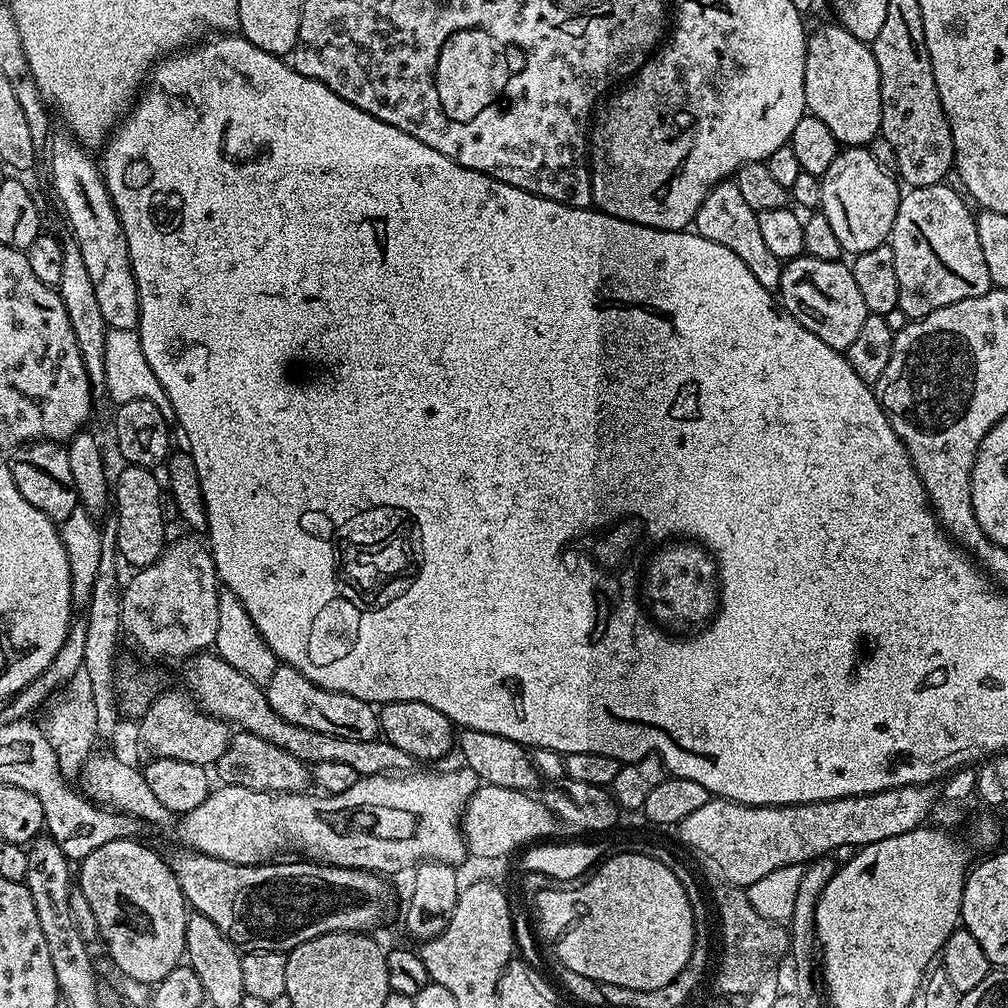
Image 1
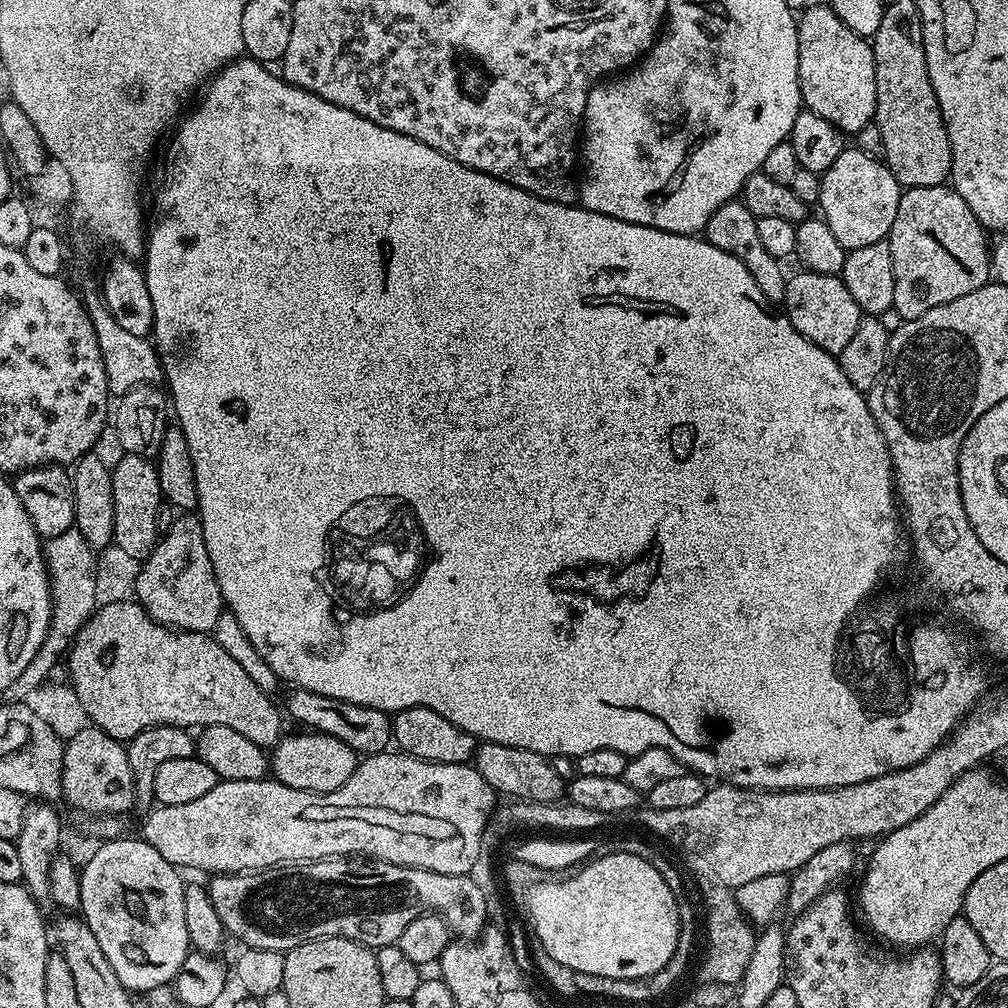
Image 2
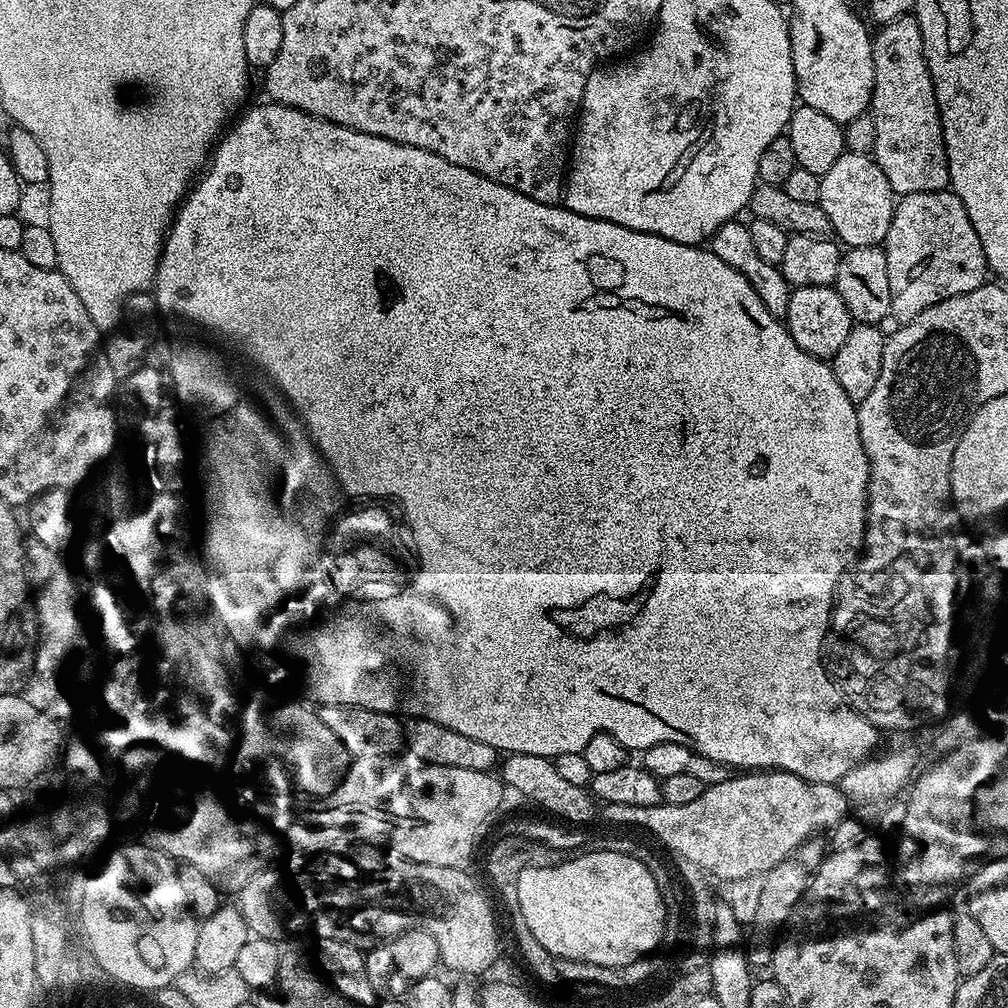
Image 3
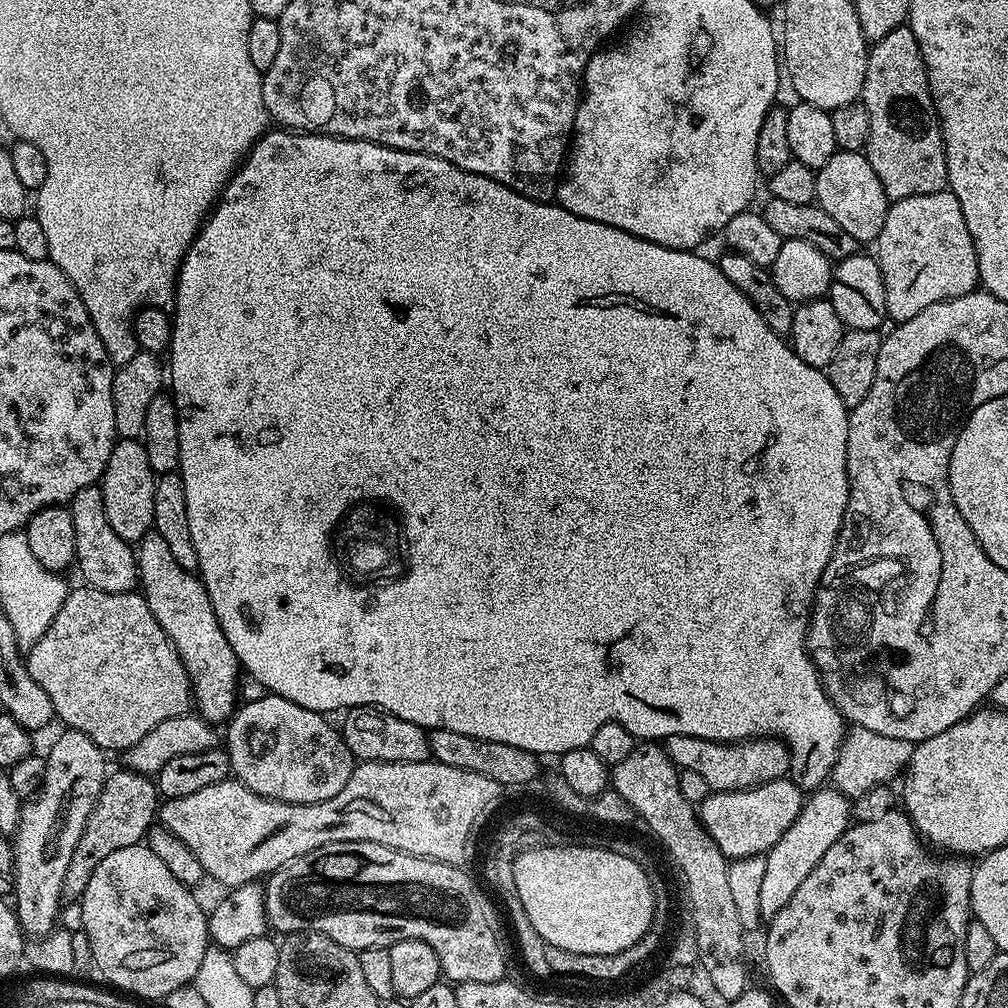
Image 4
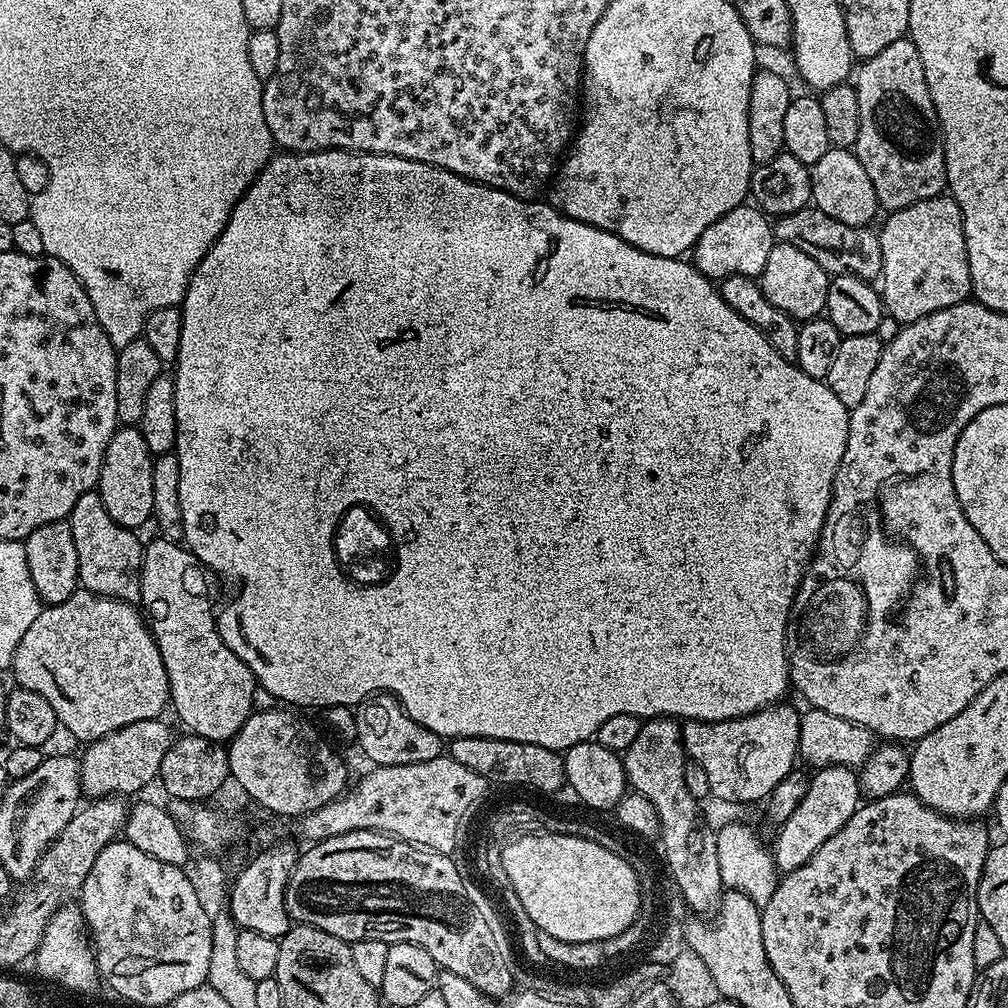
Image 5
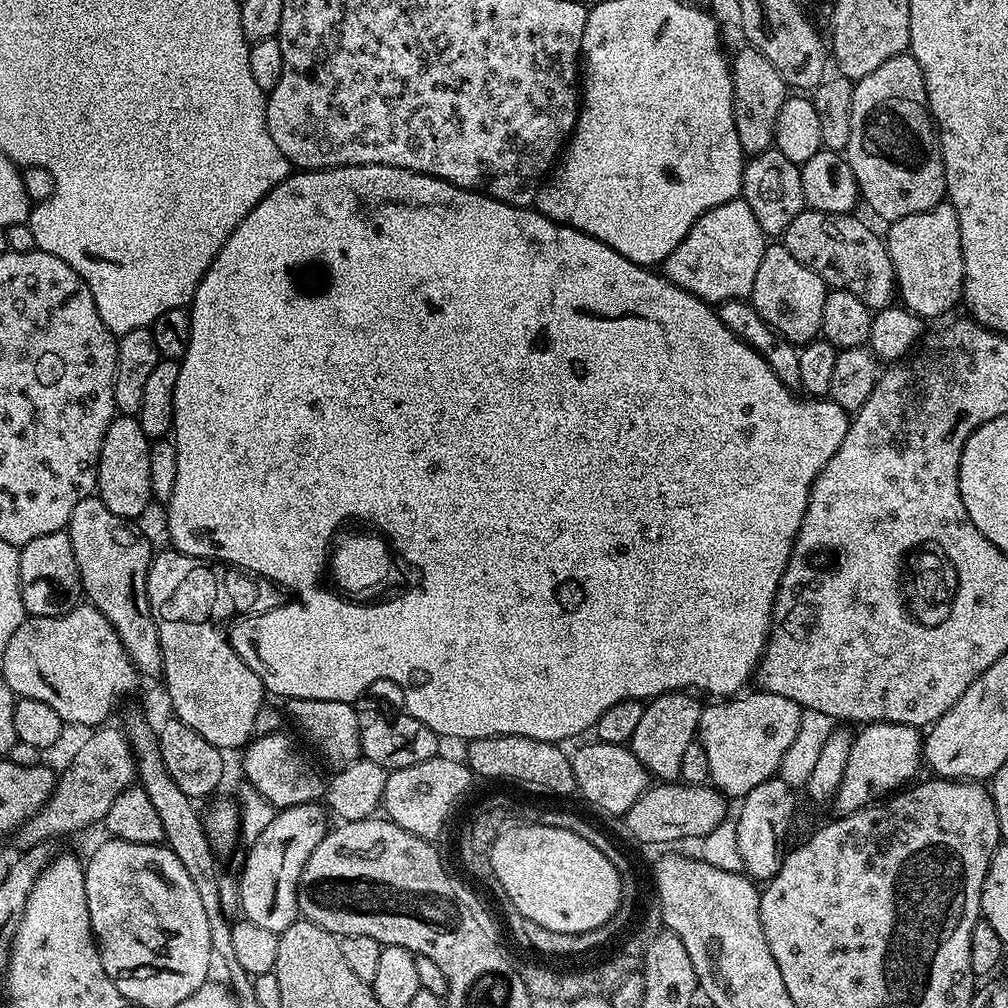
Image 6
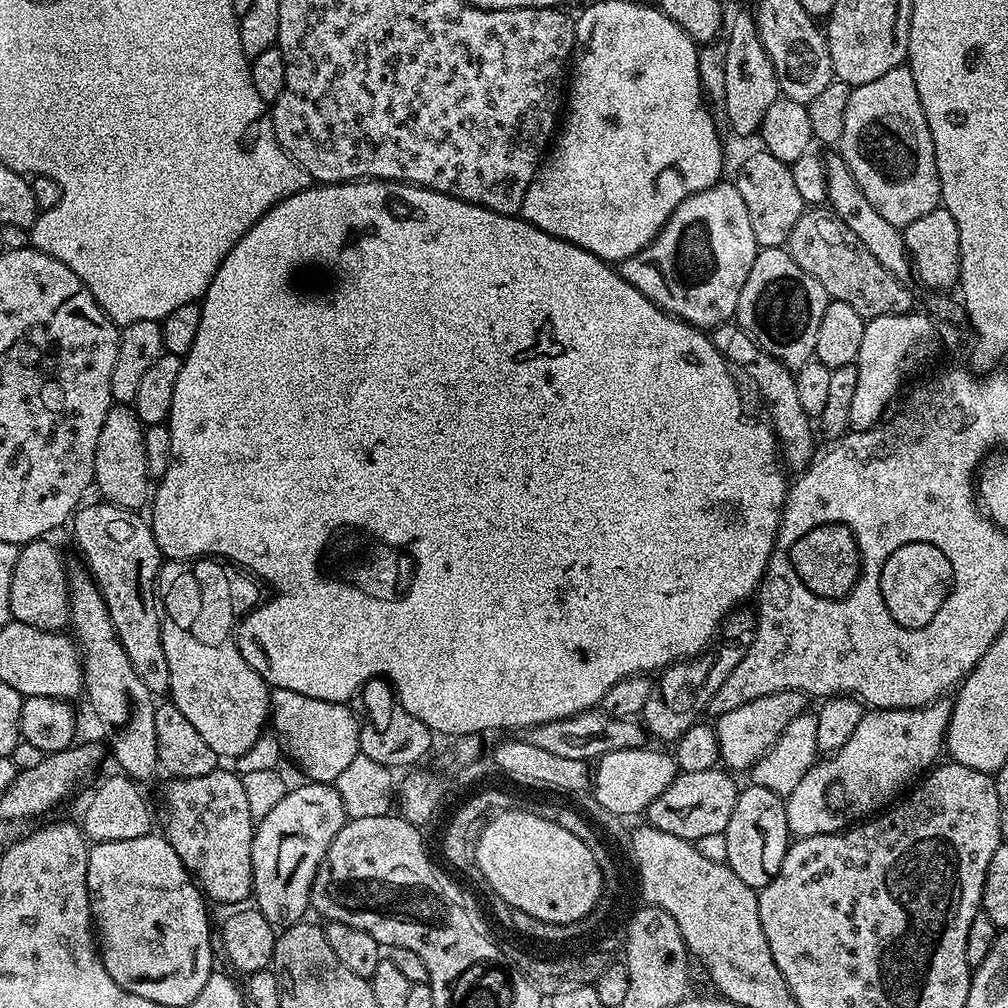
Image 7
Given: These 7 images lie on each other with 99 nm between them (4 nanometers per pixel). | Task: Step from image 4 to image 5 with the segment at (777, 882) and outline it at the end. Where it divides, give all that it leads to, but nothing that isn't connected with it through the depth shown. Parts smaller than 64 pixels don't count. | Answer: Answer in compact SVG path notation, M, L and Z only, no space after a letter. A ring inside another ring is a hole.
M828 764L824 768L817 768L811 773L806 790L806 798L798 802L794 814L786 818L784 824L779 825L776 844L771 845L772 856L776 860L777 869L781 873L793 872L802 866L826 842L826 838L834 838L846 822L856 813L862 803L859 775L851 767L842 764Z

